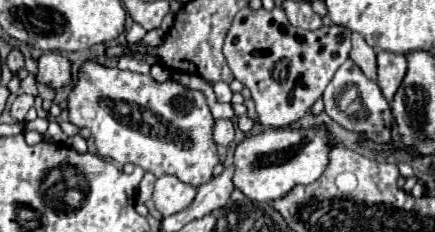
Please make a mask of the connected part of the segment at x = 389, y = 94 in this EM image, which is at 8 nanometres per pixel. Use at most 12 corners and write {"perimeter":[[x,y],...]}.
{"perimeter":[[378,54],[378,86],[392,102],[406,76],[402,54]]}

